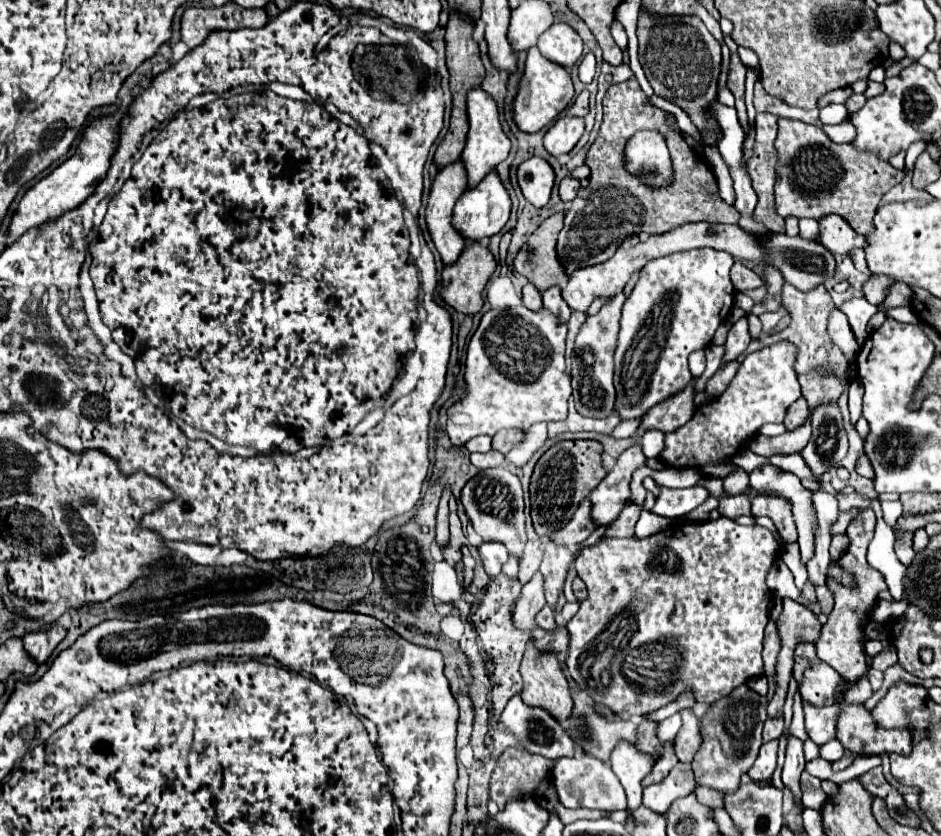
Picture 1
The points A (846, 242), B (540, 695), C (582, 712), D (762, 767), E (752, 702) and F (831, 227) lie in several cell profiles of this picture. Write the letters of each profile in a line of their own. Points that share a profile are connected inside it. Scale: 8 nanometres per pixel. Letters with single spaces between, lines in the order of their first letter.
A F
B
C
D
E

